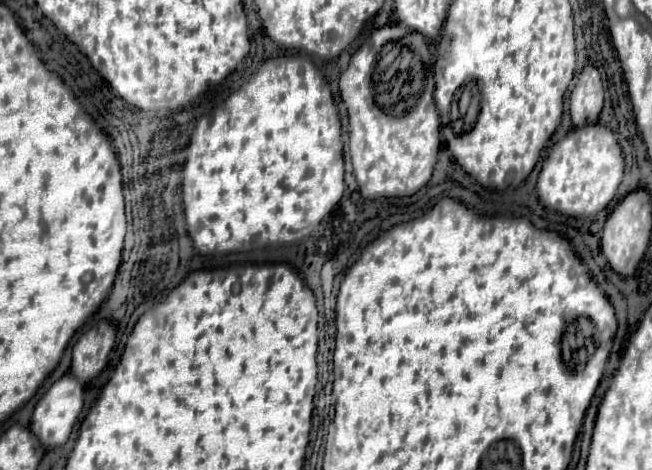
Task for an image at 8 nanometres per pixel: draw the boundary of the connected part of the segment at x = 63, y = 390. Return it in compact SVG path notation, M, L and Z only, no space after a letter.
M65 374L37 402L37 406L33 410L33 416L31 416L31 432L37 436L37 440L43 444L45 450L63 446L71 436L71 430L73 430L73 426L79 418L81 408L83 408L83 386L71 374Z

